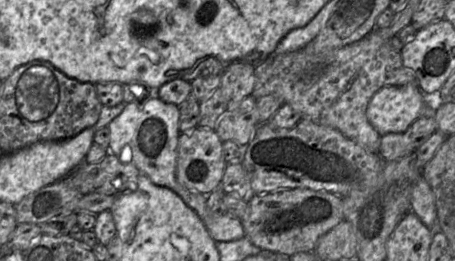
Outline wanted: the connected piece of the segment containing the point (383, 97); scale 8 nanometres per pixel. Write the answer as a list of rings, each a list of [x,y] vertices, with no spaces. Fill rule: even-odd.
[[[385,86],[371,98],[366,115],[380,136],[403,133],[421,115],[426,98],[419,86]]]

